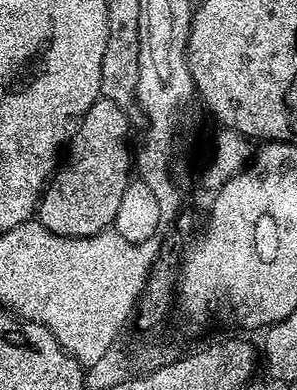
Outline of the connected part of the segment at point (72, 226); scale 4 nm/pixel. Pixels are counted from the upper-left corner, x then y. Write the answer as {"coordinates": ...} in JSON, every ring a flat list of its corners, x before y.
{"coordinates":[[100,96,81,116,59,168,37,202,35,217,43,227,64,237,90,237,112,226,131,179,129,117,125,113,128,112,119,103]]}

